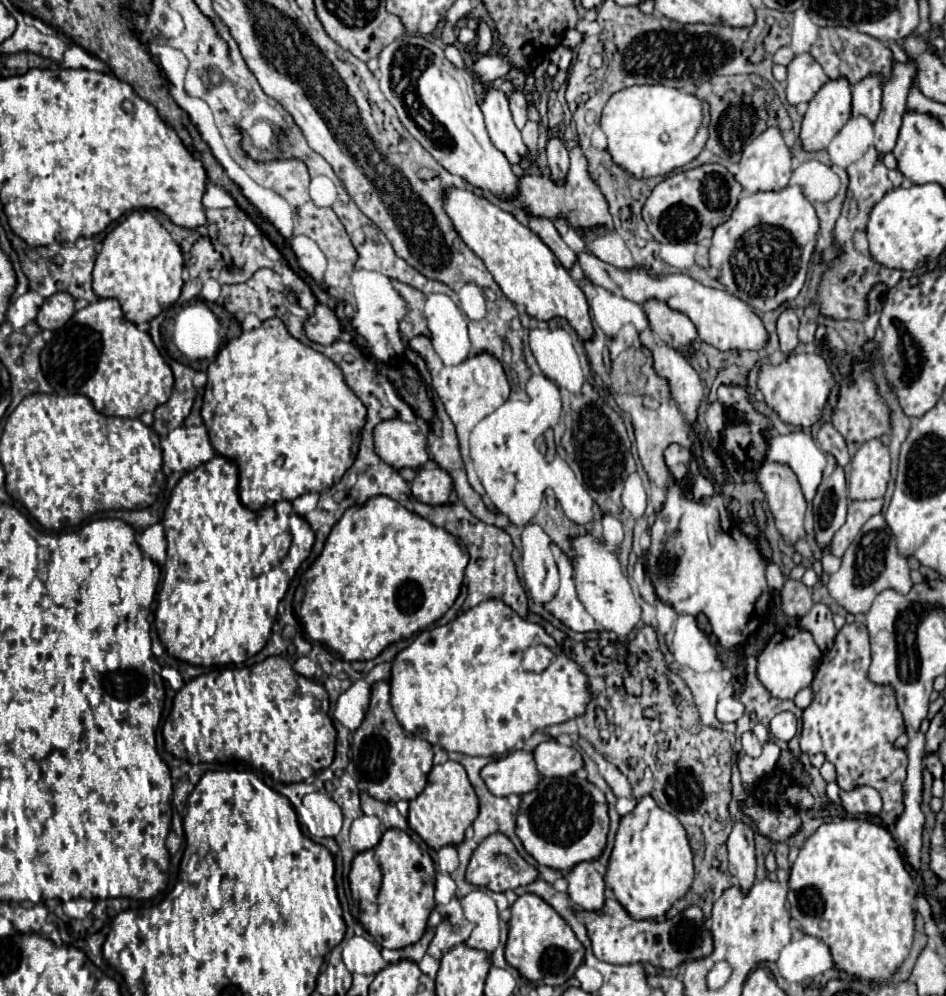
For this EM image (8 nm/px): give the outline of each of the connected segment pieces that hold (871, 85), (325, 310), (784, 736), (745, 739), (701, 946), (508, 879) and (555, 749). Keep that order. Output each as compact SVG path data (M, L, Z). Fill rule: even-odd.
M870 74L852 86L852 116L868 116L872 122L878 118L882 102L884 78L882 74Z
M318 304L316 314L306 320L304 330L306 330L306 336L312 342L318 342L322 346L330 346L332 342L338 340L338 336L342 332L342 326L340 326L336 314L328 306Z
M780 712L770 722L770 734L782 742L790 742L798 732L798 718L792 712Z
M746 732L746 734L742 734L740 742L742 742L742 748L744 748L744 752L746 752L748 756L758 758L758 756L762 754L762 746L760 746L760 742L756 740L754 732Z
M608 898L602 912L584 912L576 910L576 914L584 920L588 928L588 936L592 940L594 956L608 964L634 964L634 962L650 962L654 966L672 970L684 960L704 958L712 952L712 936L706 928L702 910L692 906L682 914L666 920L666 922L648 922L634 920L614 898Z
M492 834L488 836L472 854L472 860L468 864L466 870L466 880L470 884L476 884L480 888L488 888L492 892L506 892L506 890L514 890L518 886L526 886L530 882L534 882L538 878L538 870L534 866L530 866L514 848L514 844L510 842L510 838L506 838L504 834Z
M556 740L542 742L534 750L534 760L542 776L548 778L568 778L568 774L584 768L584 760L576 748L562 746Z

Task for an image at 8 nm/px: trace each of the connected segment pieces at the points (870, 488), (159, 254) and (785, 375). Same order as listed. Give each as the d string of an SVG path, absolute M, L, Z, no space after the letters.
M878 438L864 442L850 464L848 492L852 500L872 500L886 494L890 480L890 452Z
M134 210L104 238L92 274L92 288L98 298L116 298L126 320L142 324L150 322L178 300L184 286L182 270L182 250L168 230L154 218L152 212Z
M790 354L778 366L766 364L760 368L758 388L764 394L764 402L790 426L810 428L822 420L824 406L836 386L830 362L822 354Z

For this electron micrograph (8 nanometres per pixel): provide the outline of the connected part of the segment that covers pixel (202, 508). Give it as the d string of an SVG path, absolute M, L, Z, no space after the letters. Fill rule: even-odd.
M214 456L204 466L180 478L166 506L162 526L168 540L168 560L164 566L164 584L158 592L154 624L166 652L178 660L204 668L242 664L248 656L256 656L272 634L278 604L290 580L310 556L314 534L308 522L292 510L288 500L260 512L244 508L238 496L236 464L224 456Z

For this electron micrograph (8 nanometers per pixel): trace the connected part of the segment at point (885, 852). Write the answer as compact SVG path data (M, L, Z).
M842 818L842 820L834 820L834 822L828 822L828 824L822 824L806 842L804 846L800 848L800 854L792 866L792 872L790 872L790 892L788 892L788 904L790 904L790 914L792 918L798 922L800 930L810 934L810 936L818 936L822 942L826 942L832 950L832 958L834 958L834 964L836 968L848 972L848 974L854 974L858 978L868 978L868 980L888 980L892 978L894 970L904 962L904 958L908 956L910 952L910 946L912 946L912 936L914 936L914 908L912 908L912 902L916 898L916 884L910 876L910 872L906 870L906 864L904 864L904 858L902 854L898 852L896 848L896 842L894 838L890 836L890 832L880 826L880 824L874 824L870 820L864 820L864 818Z

